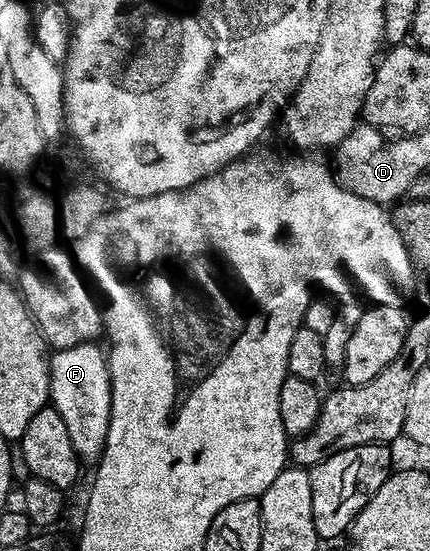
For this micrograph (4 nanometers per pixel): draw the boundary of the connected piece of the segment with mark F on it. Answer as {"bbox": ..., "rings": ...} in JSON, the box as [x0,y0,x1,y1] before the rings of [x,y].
{"bbox":[49,343,111,466],"rings":[[[90,343],[79,347],[56,350],[49,359],[49,400],[51,408],[63,415],[71,447],[75,447],[77,460],[86,466],[96,466],[105,453],[105,440],[111,415],[111,383],[109,362],[104,348]]]}

